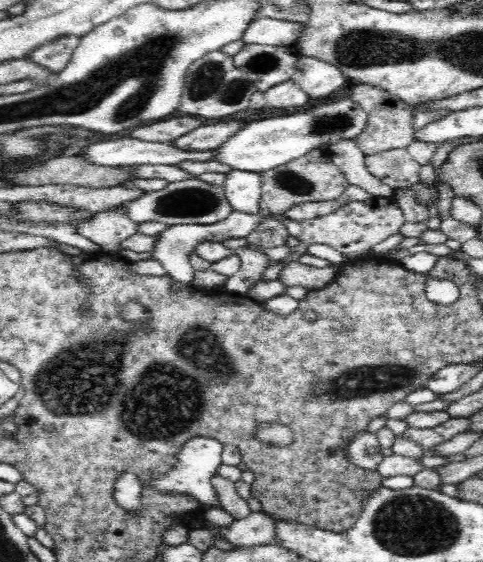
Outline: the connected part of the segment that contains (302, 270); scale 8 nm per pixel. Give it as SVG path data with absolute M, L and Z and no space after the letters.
M292 261L281 270L279 281L286 287L304 286L310 291L315 291L332 282L338 272L339 267L332 265L326 268L315 268Z

